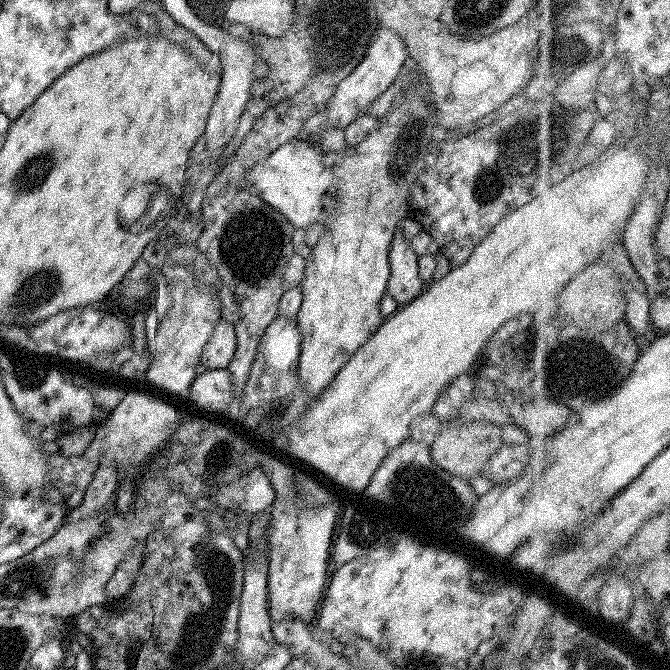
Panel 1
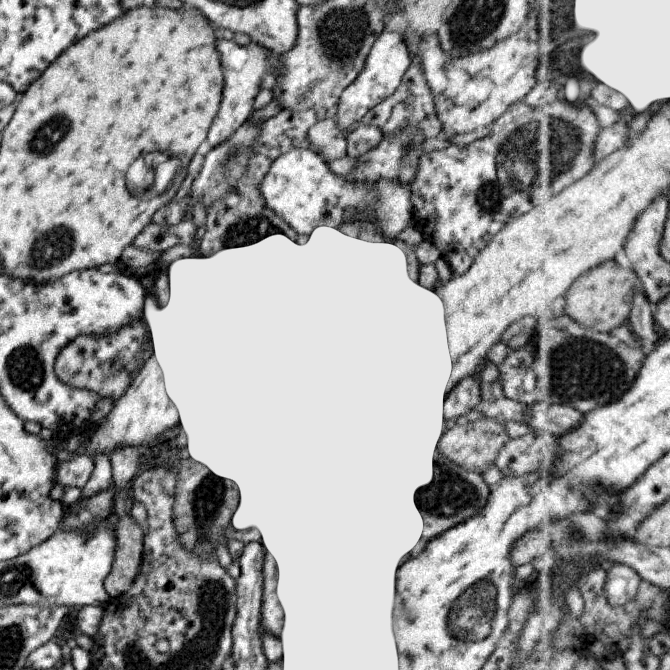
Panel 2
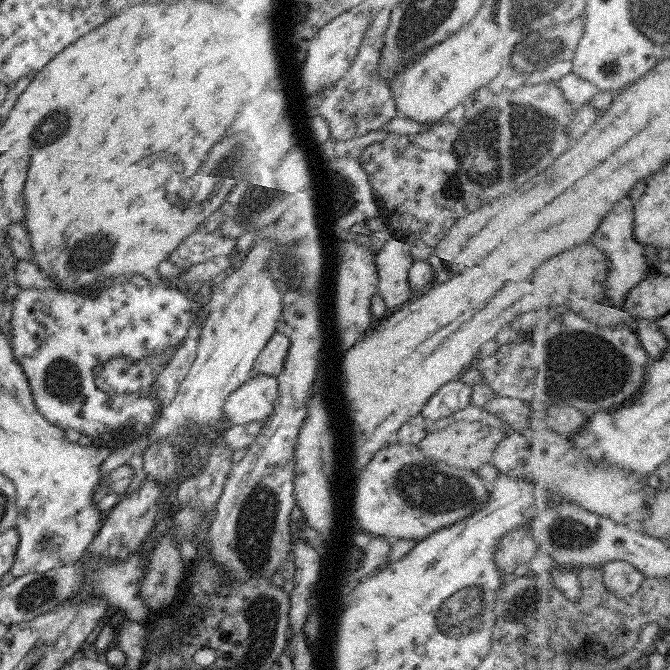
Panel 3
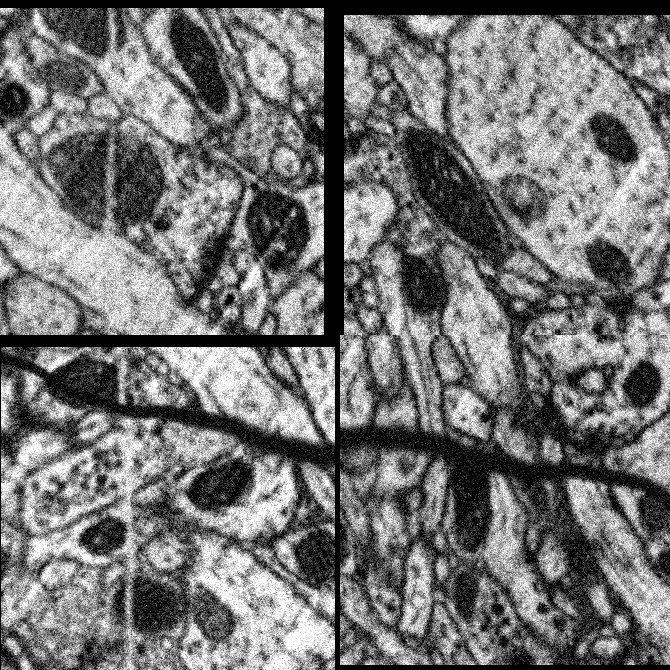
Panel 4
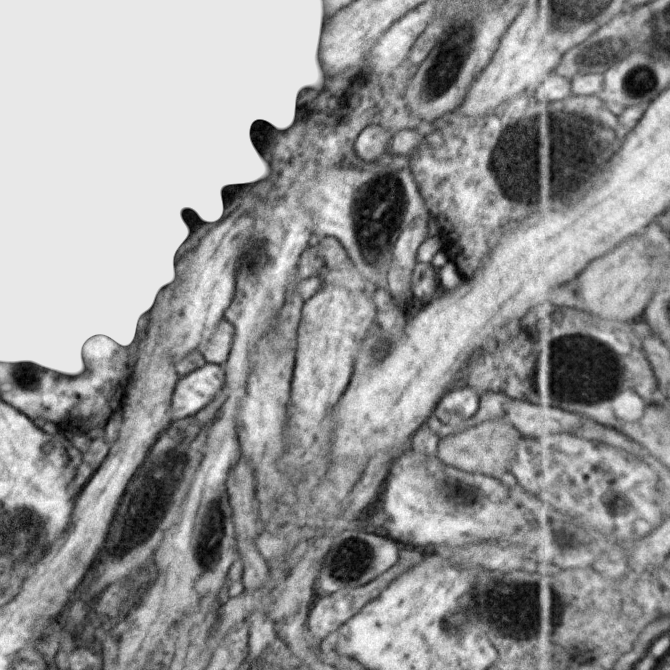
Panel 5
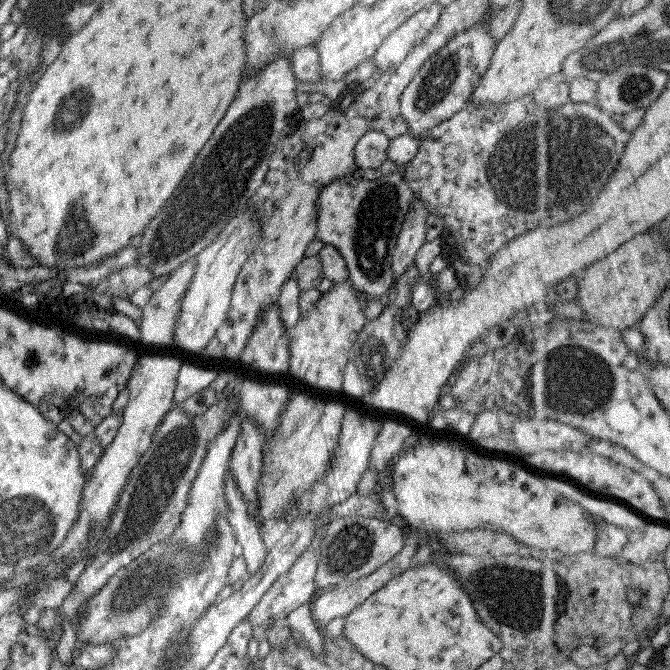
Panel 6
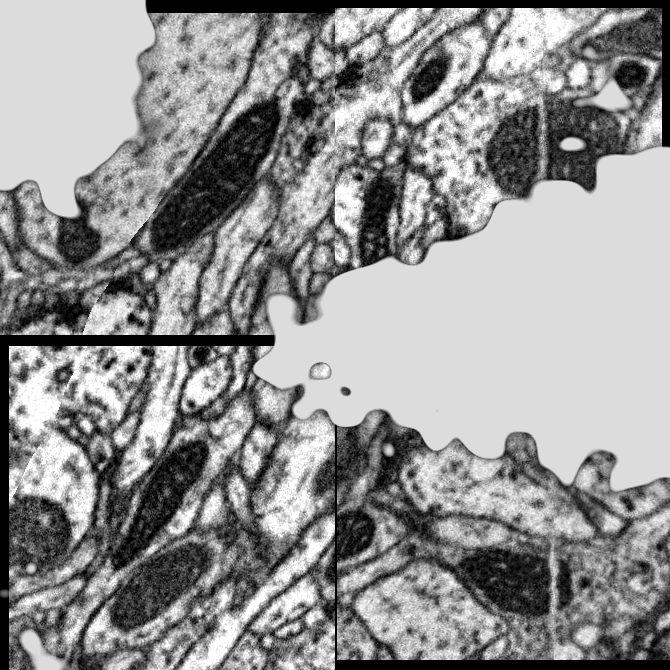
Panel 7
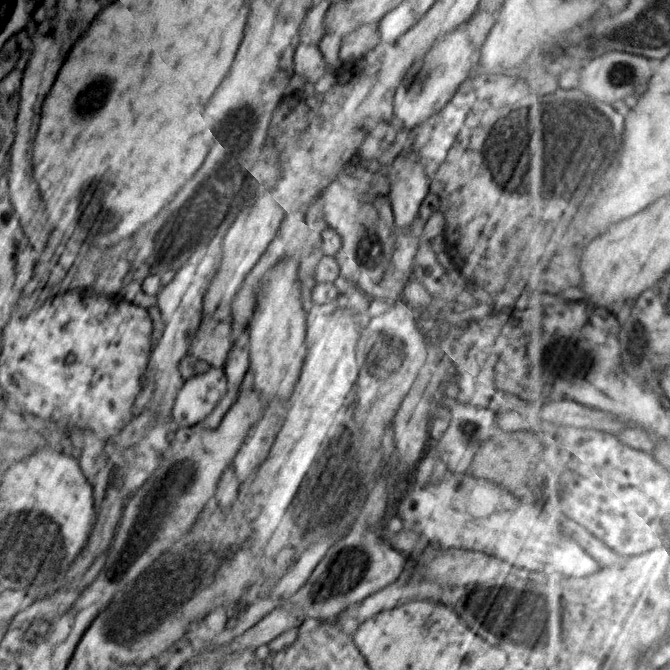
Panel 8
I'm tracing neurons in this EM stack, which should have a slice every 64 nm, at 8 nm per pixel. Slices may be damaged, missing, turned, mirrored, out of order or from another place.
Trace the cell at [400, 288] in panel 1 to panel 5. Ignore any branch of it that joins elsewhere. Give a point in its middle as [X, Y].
[405, 257]

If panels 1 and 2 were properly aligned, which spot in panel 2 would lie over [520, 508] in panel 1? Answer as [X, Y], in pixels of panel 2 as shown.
[528, 499]

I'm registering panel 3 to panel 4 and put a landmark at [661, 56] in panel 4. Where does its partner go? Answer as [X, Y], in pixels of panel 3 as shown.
[9, 39]

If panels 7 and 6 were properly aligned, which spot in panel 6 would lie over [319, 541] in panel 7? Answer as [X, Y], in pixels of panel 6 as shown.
[308, 535]

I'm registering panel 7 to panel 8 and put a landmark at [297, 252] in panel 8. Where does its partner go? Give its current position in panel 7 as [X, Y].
[294, 241]

